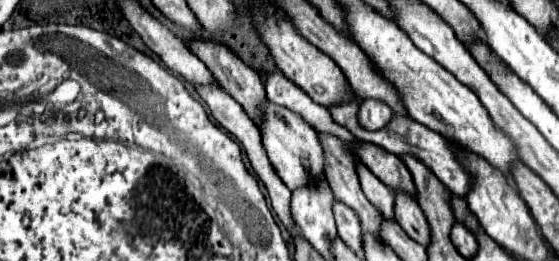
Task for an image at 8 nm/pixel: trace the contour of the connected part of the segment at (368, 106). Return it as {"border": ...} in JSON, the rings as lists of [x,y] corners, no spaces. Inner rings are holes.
{"border":[[[364,100],[358,110],[358,122],[366,130],[380,130],[392,120],[392,110],[380,100]]]}

